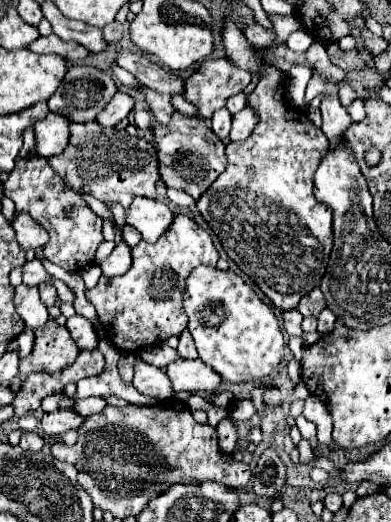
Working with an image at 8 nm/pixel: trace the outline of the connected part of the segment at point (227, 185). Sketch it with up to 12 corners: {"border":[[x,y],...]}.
{"border":[[263,64],[259,122],[197,200],[281,312],[319,286],[329,148]]}

